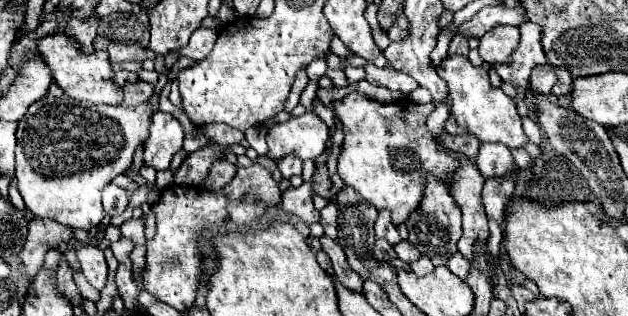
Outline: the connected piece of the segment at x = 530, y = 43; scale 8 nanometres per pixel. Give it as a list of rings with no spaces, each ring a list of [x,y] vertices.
[[[523,22],[519,26],[519,30],[521,30],[521,40],[519,40],[515,54],[511,54],[511,62],[495,64],[493,68],[497,70],[497,74],[501,76],[503,82],[511,82],[513,86],[527,88],[529,72],[535,66],[545,64],[547,58],[543,54],[543,46],[541,46],[541,34],[543,34],[541,26],[535,22]]]

